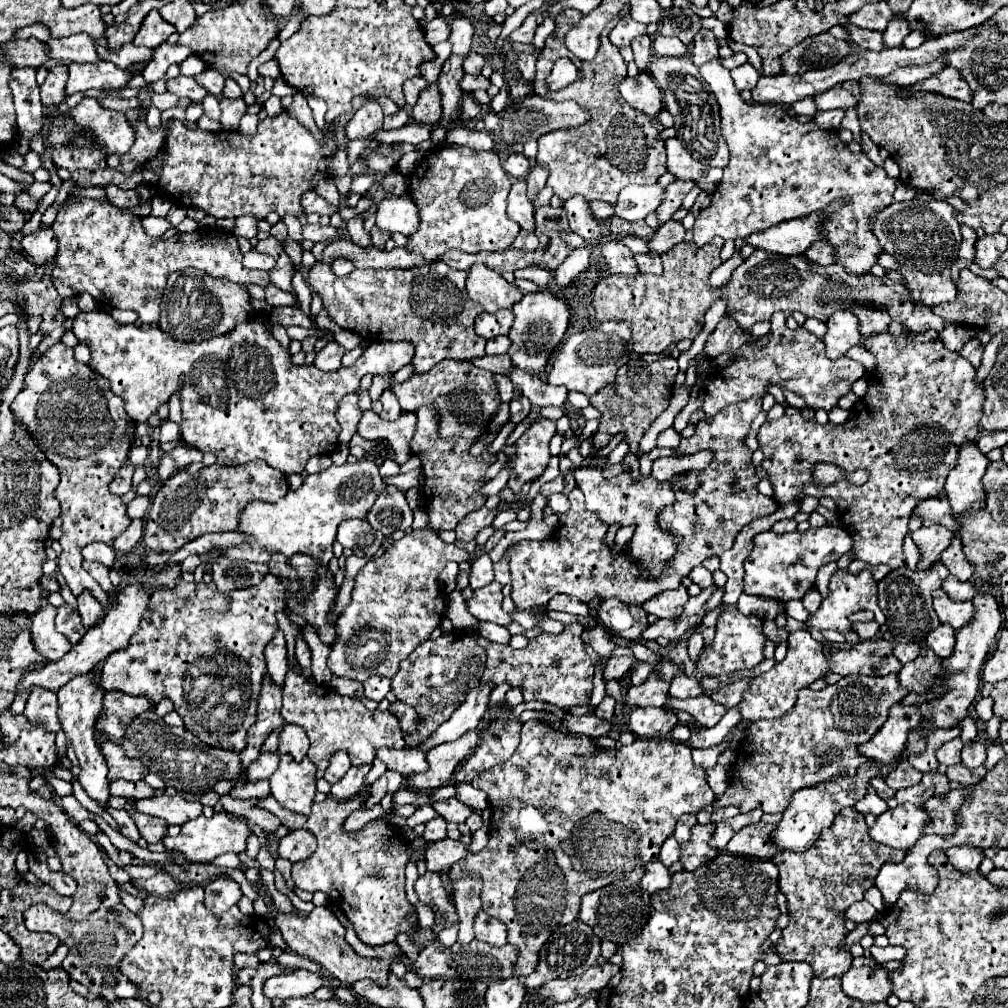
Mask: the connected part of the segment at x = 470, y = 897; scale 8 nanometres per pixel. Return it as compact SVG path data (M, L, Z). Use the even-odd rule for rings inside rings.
M464 874L462 880L454 886L454 904L460 916L460 930L458 930L458 942L468 944L474 940L472 922L476 918L476 912L480 910L480 880L472 874Z

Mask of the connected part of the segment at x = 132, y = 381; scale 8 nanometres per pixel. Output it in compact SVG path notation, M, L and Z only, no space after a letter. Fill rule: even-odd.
M80 312L74 318L72 332L80 344L92 352L90 366L110 380L112 392L126 400L126 412L136 422L146 422L148 416L170 400L174 392L180 394L182 404L182 440L202 452L214 452L218 464L246 464L252 460L264 460L268 466L282 474L300 474L314 454L330 454L338 446L340 424L334 416L338 402L344 394L354 392L364 374L394 374L414 356L410 342L372 342L366 352L350 368L338 368L334 372L318 370L316 366L296 366L290 360L290 352L284 350L268 330L266 314L254 316L234 326L228 334L220 334L206 342L176 342L168 338L160 328L140 328L136 324L118 324L106 312Z

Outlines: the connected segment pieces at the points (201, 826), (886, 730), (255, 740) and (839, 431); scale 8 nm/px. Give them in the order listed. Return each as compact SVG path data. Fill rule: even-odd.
M222 810L222 812L216 812L212 818L206 818L202 814L194 820L184 822L180 834L172 836L172 838L164 838L164 844L168 850L182 852L190 862L210 862L216 856L226 854L226 852L234 852L234 854L244 852L246 840L250 838L250 834L252 834L252 830L244 820L234 820L228 816L228 812Z
M894 704L888 720L878 730L878 734L872 736L872 740L864 742L864 746L860 746L860 754L864 754L866 758L874 758L878 762L896 760L906 744L908 732L914 730L918 724L920 712L916 706Z
M266 674L264 682L262 682L262 692L258 698L258 720L250 726L248 744L240 752L240 760L244 762L244 766L248 766L252 760L258 758L258 750L260 750L264 738L272 730L284 726L284 718L280 714L280 702L282 702L282 688L276 686L272 682L272 678L268 678L268 674Z
M928 330L928 332L924 332L924 334L910 334L910 332L904 332L898 340L894 340L890 334L876 334L876 336L872 336L872 338L866 338L866 340L864 340L864 346L866 346L872 354L876 354L878 366L876 366L876 370L868 376L868 382L870 382L870 384L868 384L868 392L866 392L864 400L858 400L856 408L852 410L852 418L850 418L848 422L840 424L840 426L830 424L830 422L828 422L826 426L822 426L822 424L818 424L816 420L804 420L804 418L798 414L798 410L788 408L786 414L784 414L780 420L776 420L776 422L764 422L764 424L760 426L760 430L758 430L760 450L764 452L762 468L766 470L768 480L770 480L772 486L774 486L774 496L772 496L772 498L774 498L780 506L784 506L796 500L799 494L816 498L820 498L820 496L830 496L830 498L840 506L840 508L838 508L838 516L840 516L840 520L842 520L840 526L842 526L844 530L848 530L848 534L852 534L852 540L854 540L852 556L858 558L858 560L862 560L862 562L866 562L866 564L872 564L872 566L876 566L876 564L886 564L886 566L890 566L890 568L898 568L898 566L904 564L902 542L904 542L904 536L908 534L908 518L910 518L910 512L912 512L914 506L920 502L920 498L930 498L930 496L936 496L936 494L942 492L944 480L946 480L946 476L948 476L948 470L952 470L952 466L956 466L956 458L958 458L960 444L962 444L964 440L976 438L976 434L978 434L980 414L982 414L982 406L984 406L984 384L978 384L978 382L976 382L976 368L974 368L966 358L962 358L960 354L950 352L948 348L944 348L944 344L938 340L938 332L934 332L934 330ZM816 462L832 462L832 464L840 466L840 468L846 470L846 472L854 472L854 470L858 470L858 468L864 468L864 470L868 470L870 478L868 478L868 482L862 484L862 486L854 486L854 484L850 484L850 482L846 482L846 480L840 480L840 482L836 482L834 486L828 486L828 488L824 490L824 488L820 488L820 486L816 486L816 484L812 482L812 466L814 466Z

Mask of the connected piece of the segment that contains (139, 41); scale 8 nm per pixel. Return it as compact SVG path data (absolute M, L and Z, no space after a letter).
M152 10L148 14L148 18L144 18L144 22L134 38L134 44L154 50L156 46L160 46L160 42L166 42L168 36L174 32L176 32L176 28L172 24L164 22L164 18L160 16L158 10Z

